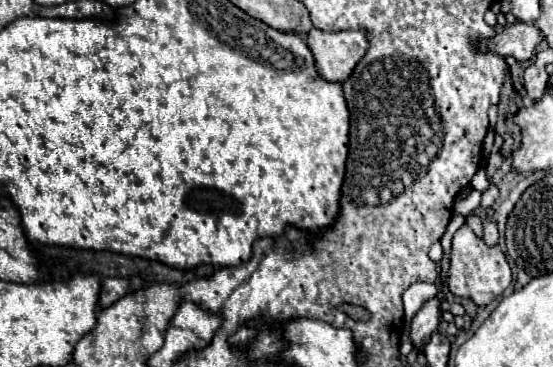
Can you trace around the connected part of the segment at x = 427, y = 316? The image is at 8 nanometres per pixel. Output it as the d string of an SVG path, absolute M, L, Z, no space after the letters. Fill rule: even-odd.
M432 297L420 307L416 317L412 319L412 327L410 327L412 343L418 349L422 349L422 345L430 339L430 335L438 331L438 325L440 325L440 301L438 297Z

